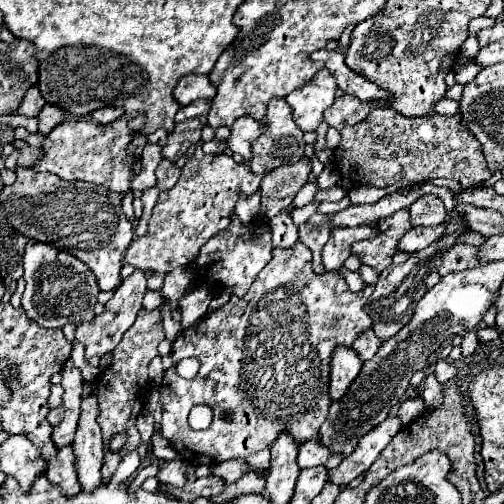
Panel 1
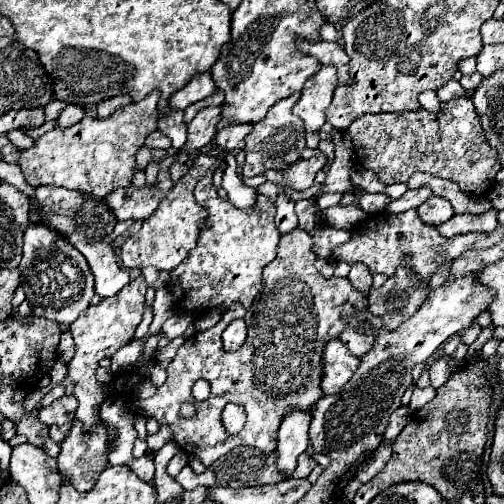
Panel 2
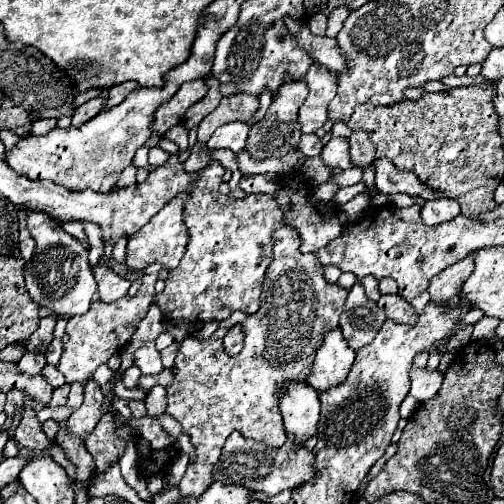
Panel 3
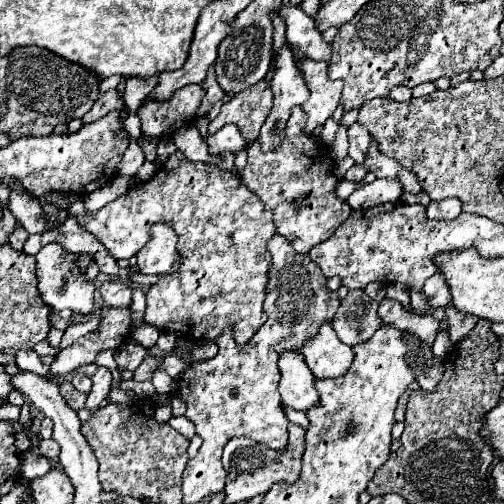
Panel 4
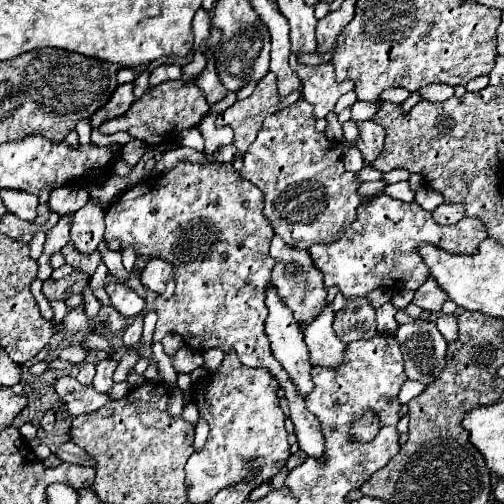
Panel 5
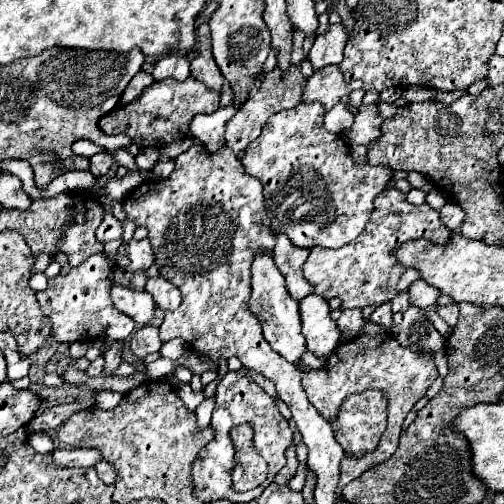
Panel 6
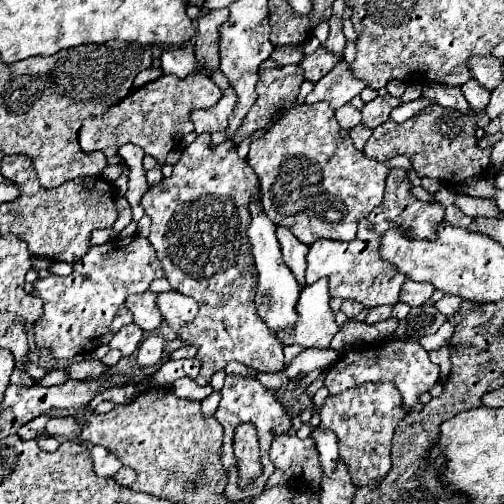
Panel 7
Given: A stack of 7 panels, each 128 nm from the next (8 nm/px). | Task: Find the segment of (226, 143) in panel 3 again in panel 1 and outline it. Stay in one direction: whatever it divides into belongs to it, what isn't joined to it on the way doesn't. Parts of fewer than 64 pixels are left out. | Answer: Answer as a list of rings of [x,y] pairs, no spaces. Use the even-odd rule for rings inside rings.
[[[244,116],[244,118],[236,120],[230,130],[232,130],[232,134],[226,142],[228,148],[234,154],[240,154],[248,160],[250,158],[250,144],[264,132],[264,124],[258,120],[250,120],[250,116]]]

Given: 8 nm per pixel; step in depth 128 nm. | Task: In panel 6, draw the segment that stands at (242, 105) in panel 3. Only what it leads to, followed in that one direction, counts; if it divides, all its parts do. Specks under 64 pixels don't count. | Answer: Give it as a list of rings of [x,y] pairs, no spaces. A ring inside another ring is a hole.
[[[290,66],[288,70],[280,70],[280,68],[274,68],[272,72],[268,72],[266,80],[262,82],[262,88],[250,96],[246,100],[246,104],[242,108],[238,108],[236,116],[228,122],[228,128],[226,128],[226,144],[238,154],[242,150],[246,150],[246,146],[256,140],[260,136],[260,130],[264,126],[264,122],[272,116],[272,114],[278,114],[282,110],[288,110],[288,108],[294,108],[298,106],[302,100],[302,90],[304,90],[304,76],[300,72],[300,66]]]

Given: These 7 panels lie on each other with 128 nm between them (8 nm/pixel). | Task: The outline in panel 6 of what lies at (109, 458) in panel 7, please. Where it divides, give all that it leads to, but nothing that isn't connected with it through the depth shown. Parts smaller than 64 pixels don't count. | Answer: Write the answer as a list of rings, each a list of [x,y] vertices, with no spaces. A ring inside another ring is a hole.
[[[66,448],[66,450],[54,450],[52,456],[56,458],[58,464],[64,466],[94,466],[102,462],[102,454],[96,448]]]

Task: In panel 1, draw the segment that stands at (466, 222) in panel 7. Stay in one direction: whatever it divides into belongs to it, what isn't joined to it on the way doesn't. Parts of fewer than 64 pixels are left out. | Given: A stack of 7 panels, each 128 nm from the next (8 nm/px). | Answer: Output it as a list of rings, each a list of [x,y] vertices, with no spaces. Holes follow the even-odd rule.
[[[428,194],[410,206],[410,216],[414,226],[438,226],[448,218],[448,212],[438,196]]]

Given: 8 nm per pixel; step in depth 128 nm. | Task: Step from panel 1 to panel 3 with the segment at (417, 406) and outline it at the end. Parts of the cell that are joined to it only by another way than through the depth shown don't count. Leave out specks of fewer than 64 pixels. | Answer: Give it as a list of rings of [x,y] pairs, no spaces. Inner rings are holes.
[[[412,368],[410,370],[410,378],[412,378],[412,388],[410,394],[418,400],[430,400],[432,396],[436,396],[436,392],[440,390],[442,384],[442,372],[440,370],[428,370],[428,368]]]

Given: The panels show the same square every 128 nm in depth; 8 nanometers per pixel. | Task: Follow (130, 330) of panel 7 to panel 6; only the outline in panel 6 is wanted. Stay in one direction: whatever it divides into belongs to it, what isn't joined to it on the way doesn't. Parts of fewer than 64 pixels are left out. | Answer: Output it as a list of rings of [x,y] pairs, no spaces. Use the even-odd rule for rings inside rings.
[[[120,340],[120,342],[114,342],[110,348],[106,348],[106,352],[104,352],[106,366],[104,366],[102,374],[108,374],[108,376],[110,376],[110,374],[118,368],[118,364],[122,362],[122,352],[124,352],[124,346],[126,346],[126,340]]]

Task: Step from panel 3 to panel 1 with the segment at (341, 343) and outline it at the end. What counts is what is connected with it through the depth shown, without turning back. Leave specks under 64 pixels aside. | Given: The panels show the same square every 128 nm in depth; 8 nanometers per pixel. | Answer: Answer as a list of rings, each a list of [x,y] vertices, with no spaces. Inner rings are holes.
[[[338,346],[332,352],[330,360],[330,400],[338,400],[344,396],[352,380],[358,376],[362,368],[362,360],[348,346]]]

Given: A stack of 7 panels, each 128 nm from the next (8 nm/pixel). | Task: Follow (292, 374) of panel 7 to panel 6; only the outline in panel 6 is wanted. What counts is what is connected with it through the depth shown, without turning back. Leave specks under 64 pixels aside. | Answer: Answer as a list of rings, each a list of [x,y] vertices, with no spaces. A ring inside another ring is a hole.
[[[304,352],[302,358],[300,358],[300,366],[306,368],[306,370],[318,370],[322,368],[322,364],[326,364],[326,358],[318,358],[318,356],[312,356],[312,352]]]

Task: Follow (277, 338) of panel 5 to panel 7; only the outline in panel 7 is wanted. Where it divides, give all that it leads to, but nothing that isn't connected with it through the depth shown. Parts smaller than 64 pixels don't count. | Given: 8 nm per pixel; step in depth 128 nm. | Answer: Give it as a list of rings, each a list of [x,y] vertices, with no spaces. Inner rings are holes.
[[[252,198],[250,200],[250,214],[252,214],[252,224],[248,230],[250,238],[250,252],[254,256],[256,268],[258,268],[258,292],[256,292],[256,308],[258,316],[268,324],[272,332],[278,332],[282,328],[288,328],[296,322],[296,302],[300,296],[300,284],[296,282],[292,270],[284,264],[282,260],[282,250],[276,238],[276,224],[266,216],[260,200]]]

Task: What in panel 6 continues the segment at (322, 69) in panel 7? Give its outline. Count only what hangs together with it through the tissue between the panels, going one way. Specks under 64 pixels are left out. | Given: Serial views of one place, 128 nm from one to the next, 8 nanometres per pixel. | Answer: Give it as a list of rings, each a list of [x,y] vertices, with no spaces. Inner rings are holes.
[[[330,24],[326,34],[316,36],[316,42],[314,42],[312,50],[308,52],[308,62],[312,64],[314,72],[324,68],[324,66],[330,66],[330,64],[340,64],[344,46],[346,46],[344,26]]]

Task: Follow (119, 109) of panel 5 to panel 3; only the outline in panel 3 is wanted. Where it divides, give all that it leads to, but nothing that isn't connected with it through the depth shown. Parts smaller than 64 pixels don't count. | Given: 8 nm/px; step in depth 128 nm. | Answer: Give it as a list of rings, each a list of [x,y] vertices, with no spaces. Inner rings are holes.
[[[94,98],[94,100],[78,106],[76,112],[74,112],[74,116],[72,116],[72,126],[82,126],[90,118],[94,118],[102,108],[104,108],[104,100],[102,98]]]

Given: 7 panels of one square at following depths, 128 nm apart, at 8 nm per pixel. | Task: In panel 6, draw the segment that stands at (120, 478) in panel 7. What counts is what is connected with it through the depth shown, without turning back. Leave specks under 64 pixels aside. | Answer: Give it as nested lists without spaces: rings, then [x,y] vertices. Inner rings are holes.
[[[102,460],[102,462],[98,462],[94,468],[96,468],[98,476],[100,476],[100,478],[102,478],[106,484],[112,484],[112,482],[116,482],[116,472],[114,472],[114,466],[112,466],[110,462]]]

